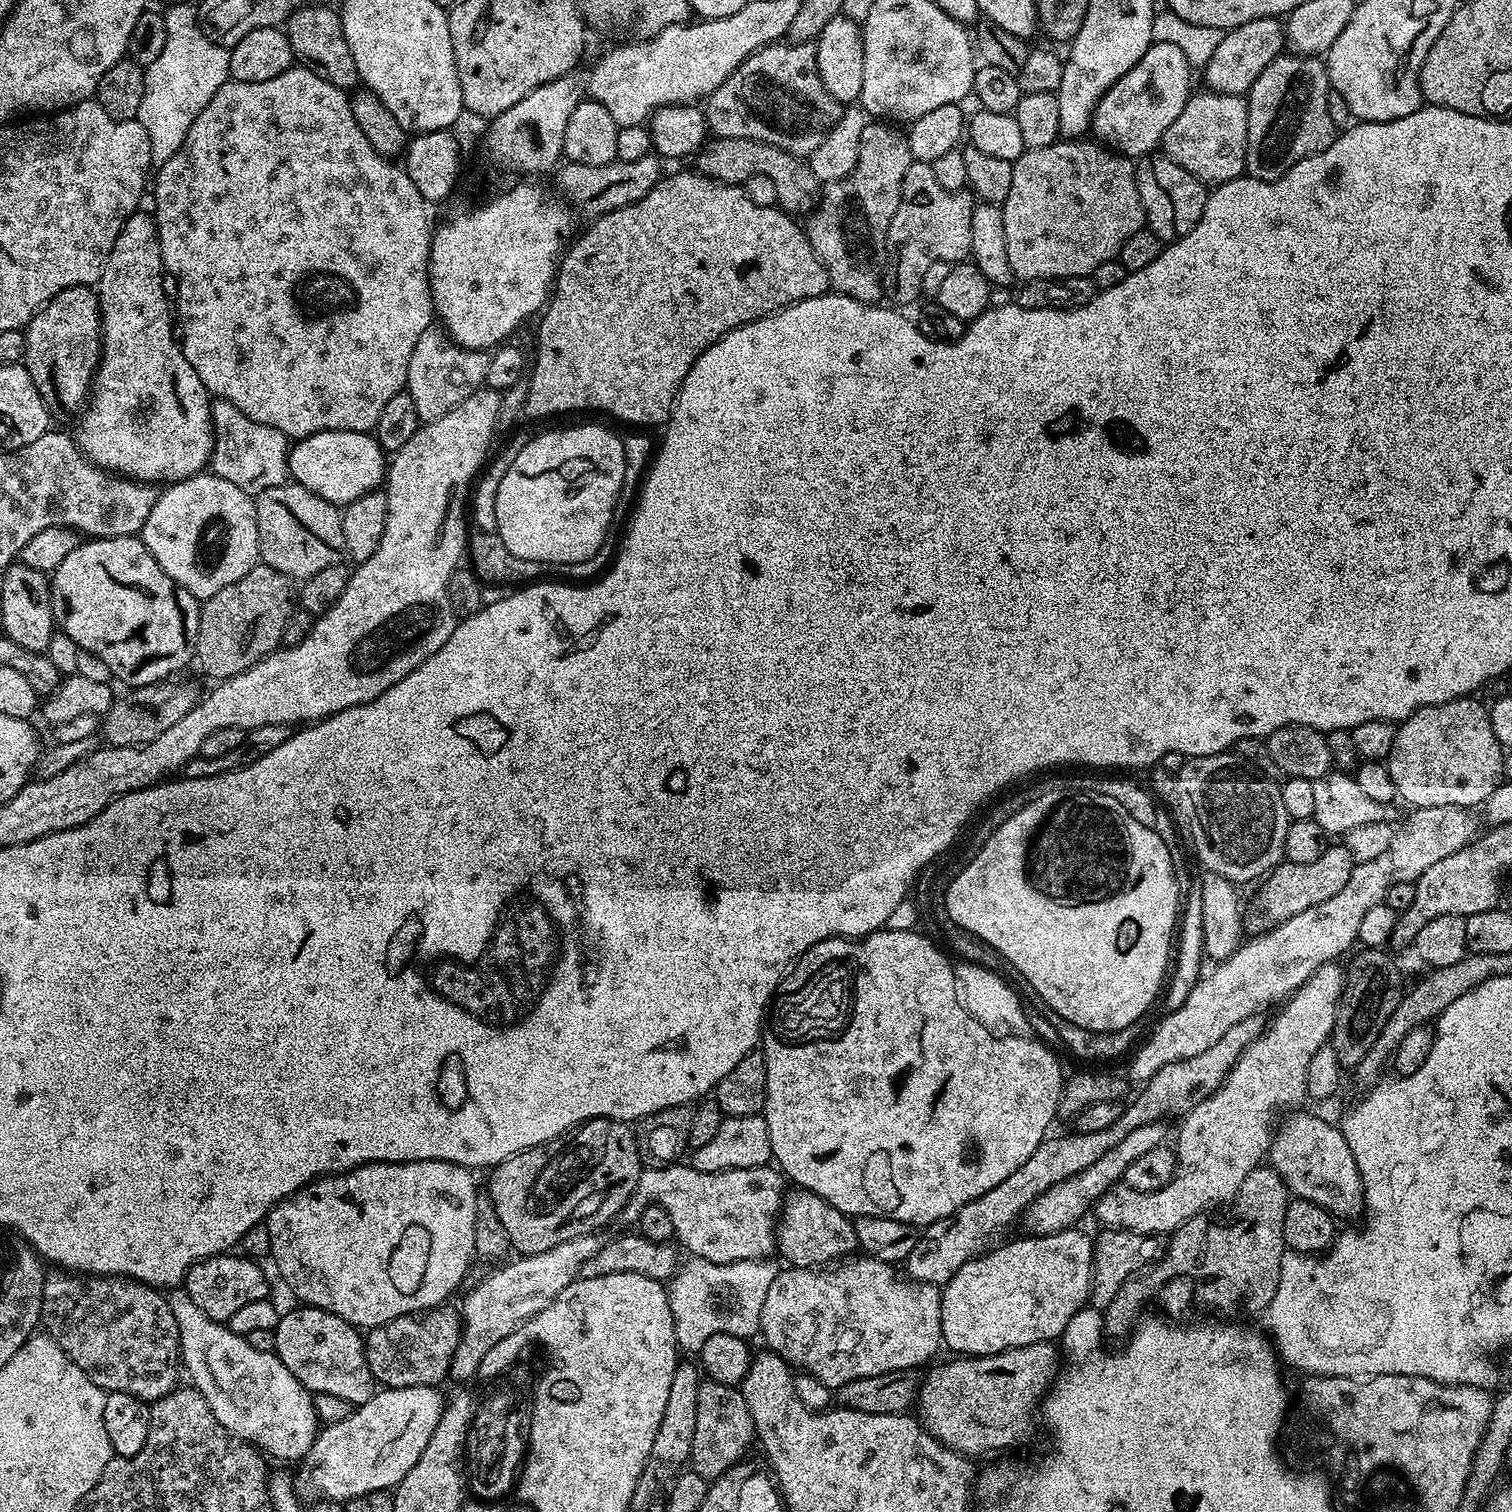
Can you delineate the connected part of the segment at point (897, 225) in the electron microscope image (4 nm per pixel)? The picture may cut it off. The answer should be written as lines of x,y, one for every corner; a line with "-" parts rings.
914,162
902,178
902,198
888,231
888,254
884,266
884,291
893,305
912,304
923,293
922,278
934,262
950,265
971,257
971,191
951,192
938,182
930,164

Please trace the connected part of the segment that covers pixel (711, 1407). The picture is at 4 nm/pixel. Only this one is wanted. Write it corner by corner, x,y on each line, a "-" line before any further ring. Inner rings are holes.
701,1379
698,1386
698,1418
694,1422
694,1442
690,1457
691,1471
697,1472
706,1481
714,1481
726,1470
740,1463
749,1455
748,1447
756,1440
756,1427
750,1418
750,1406
746,1406
746,1398
741,1394
739,1387
731,1388
722,1382

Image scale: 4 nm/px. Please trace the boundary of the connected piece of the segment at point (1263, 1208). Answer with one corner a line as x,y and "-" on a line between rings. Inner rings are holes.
1261,1166
1250,1170
1250,1174
1246,1174
1246,1182
1242,1182
1240,1192
1237,1194
1234,1203
1231,1205
1232,1213
1229,1216
1212,1216
1216,1214
1201,1214
1190,1218
1190,1222
1186,1222
1181,1228
1177,1228
1171,1233
1170,1239
1167,1241
1164,1257
1157,1260
1147,1270
1131,1276
1122,1286
1122,1290
1118,1290
1118,1294
1114,1294
1114,1302
1110,1302
1110,1306
1106,1309
1106,1332
1109,1337
1121,1336
1127,1337
1129,1333
1135,1329
1138,1321
1141,1319
1144,1307
1147,1306
1148,1300
1152,1300
1157,1296
1160,1304
1168,1312
1188,1312
1192,1307
1209,1308
1212,1312
1221,1312
1224,1318
1240,1318
1243,1312
1260,1312
1263,1313
1270,1306
1270,1302
1274,1298
1274,1290
1278,1290
1278,1274
1282,1270
1282,1258
1286,1251
1283,1238
1283,1222
1286,1217
1286,1208
1290,1201
1290,1193
1287,1186
1282,1182
1282,1178
1274,1171
1271,1166

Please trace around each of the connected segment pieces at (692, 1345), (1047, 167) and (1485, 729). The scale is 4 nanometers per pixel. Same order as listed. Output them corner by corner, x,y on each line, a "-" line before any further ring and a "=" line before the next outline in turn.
688,1258
688,1261
683,1261
682,1267
677,1271
676,1275
672,1277
671,1280
667,1281
666,1287
668,1290
668,1301
670,1302
670,1314
674,1318
674,1334
676,1335
676,1347
677,1349
683,1350
684,1348
692,1354
698,1354
702,1350
702,1342
706,1342
706,1338
712,1337
713,1334
734,1334
735,1336
743,1336
745,1338
752,1338
752,1335
755,1337
760,1330
760,1319
762,1318
762,1302
766,1302
766,1293
770,1291
770,1282
774,1282
778,1271
778,1265
775,1264
775,1259
765,1258
763,1260
747,1260
746,1262
730,1262
729,1264
719,1264
718,1262
706,1262
705,1260
697,1260
695,1258
=
1061,138
1050,146
1027,149
1018,159
1012,161
1013,185
1010,186
1010,194
1006,194
1002,209
1005,220
1007,257
1010,260
1010,270
1017,281
1069,280
1072,276
1091,277
1092,272
1098,270
1098,266
1102,266
1102,262
1110,262
1119,257
1122,242
1126,242
1126,238
1130,238
1130,234
1138,234
1138,230
1142,230
1146,226
1142,198
1138,194
1136,185
1135,163
1129,157
1121,155
1120,152
1103,143
1087,144
1086,141
1087,139
1084,138
=
1461,698
1458,700
1447,700
1444,704
1431,704
1429,708
1420,708
1407,720
1403,721
1396,729
1396,737
1394,738
1394,746
1390,750
1387,758
1388,769
1390,770
1390,778
1394,778
1394,786
1396,787
1397,797
1402,801
1405,800
1408,806
1412,808
1425,808
1426,806
1458,806
1469,810
1483,805
1485,800
1490,798
1490,794
1494,794
1494,790
1502,782
1504,776
1504,753
1505,749
1498,742
1498,738
1494,738
1494,730
1490,727
1490,718
1488,717
1488,708
1480,705
1476,698

